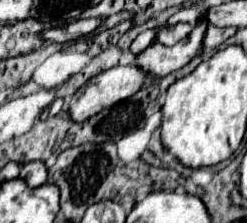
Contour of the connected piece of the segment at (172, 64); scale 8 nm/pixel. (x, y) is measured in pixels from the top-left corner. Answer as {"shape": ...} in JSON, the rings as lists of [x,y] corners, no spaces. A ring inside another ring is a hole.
{"shape":[[[201,19],[199,25],[193,27],[193,31],[173,47],[165,47],[161,43],[149,45],[141,55],[135,57],[135,65],[143,71],[149,71],[151,77],[165,77],[185,67],[195,55],[201,53],[207,25],[207,19]]]}

